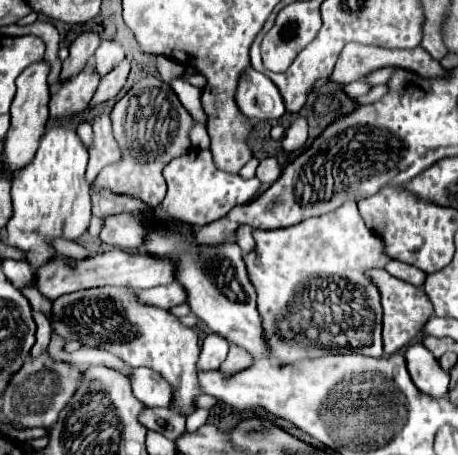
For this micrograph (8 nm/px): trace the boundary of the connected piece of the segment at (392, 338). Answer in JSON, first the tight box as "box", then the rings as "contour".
{"box":[370,269,434,355],"contour":[[[384,269],[370,271],[370,279],[378,285],[380,295],[384,293],[384,299],[382,299],[382,305],[384,305],[382,341],[384,341],[384,353],[390,355],[390,353],[396,353],[402,347],[406,347],[422,331],[422,325],[428,321],[428,317],[434,315],[434,309],[432,309],[430,299],[422,287],[414,287],[402,279],[396,279]]]}

